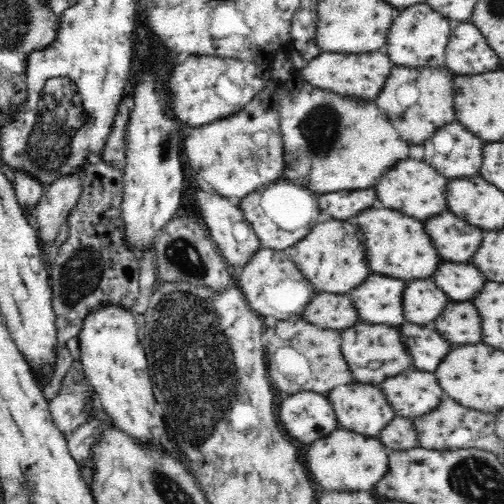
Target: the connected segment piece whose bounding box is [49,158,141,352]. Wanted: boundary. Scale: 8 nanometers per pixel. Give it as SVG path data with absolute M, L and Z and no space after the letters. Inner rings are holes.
M101 158L87 165L86 176L82 180L82 192L78 202L67 216L69 236L59 246L55 265L51 268L50 281L53 293L53 308L56 314L56 327L58 327L59 348L65 348L67 341L80 335L84 320L94 315L103 307L112 305L122 307L128 311L134 308L140 296L139 276L141 252L132 249L126 233L126 223L122 219L123 201L123 167L122 165L108 164Z

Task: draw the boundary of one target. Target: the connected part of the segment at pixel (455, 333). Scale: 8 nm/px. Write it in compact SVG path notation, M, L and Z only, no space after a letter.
M452 302L444 310L444 316L436 320L436 330L444 332L444 338L454 344L482 342L482 318L474 304Z

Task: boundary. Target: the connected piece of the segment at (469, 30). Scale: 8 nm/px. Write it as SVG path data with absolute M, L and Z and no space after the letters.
M470 20L456 24L452 30L446 48L446 64L456 74L482 74L500 68L496 52Z

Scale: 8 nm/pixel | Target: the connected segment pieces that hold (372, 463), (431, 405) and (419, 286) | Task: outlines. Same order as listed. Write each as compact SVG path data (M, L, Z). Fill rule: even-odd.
M344 428L332 432L330 436L322 440L312 442L306 452L306 460L308 460L308 468L314 480L322 488L338 490L338 492L372 490L388 472L388 454L386 454L384 444L376 438L368 438L368 436L362 436L358 432L344 430Z
M408 370L392 380L386 380L382 388L394 406L394 412L402 416L424 416L432 412L444 396L438 378L432 372L420 370Z
M416 280L410 284L404 308L408 312L408 318L412 324L428 324L432 322L442 308L446 308L448 296L434 284L434 280Z

